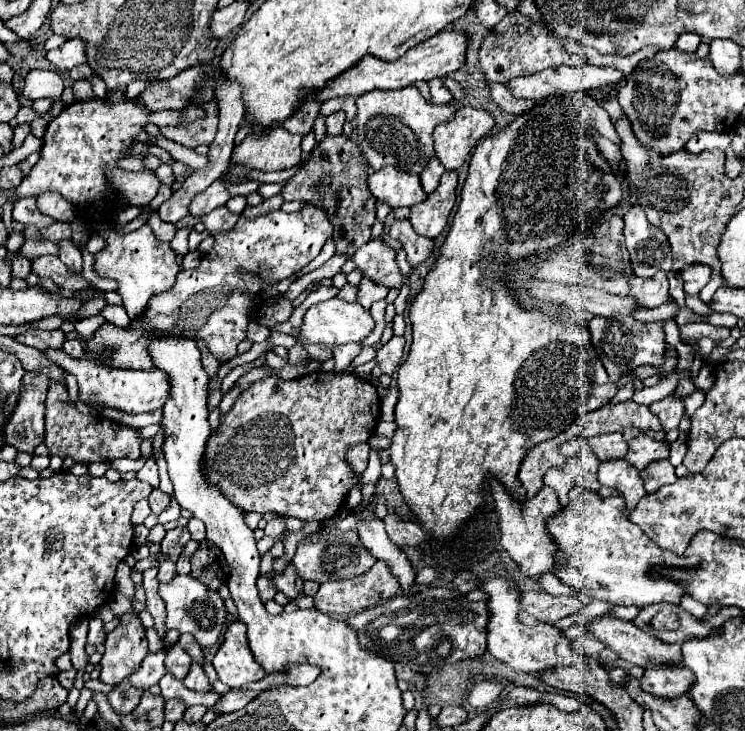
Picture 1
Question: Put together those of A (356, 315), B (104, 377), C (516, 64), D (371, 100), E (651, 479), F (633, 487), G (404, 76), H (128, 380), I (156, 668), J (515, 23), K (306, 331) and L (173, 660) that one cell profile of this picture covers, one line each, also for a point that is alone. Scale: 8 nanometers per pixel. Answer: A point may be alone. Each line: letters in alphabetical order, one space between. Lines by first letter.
A K
B H
C J
D
E
F
G
I
L

